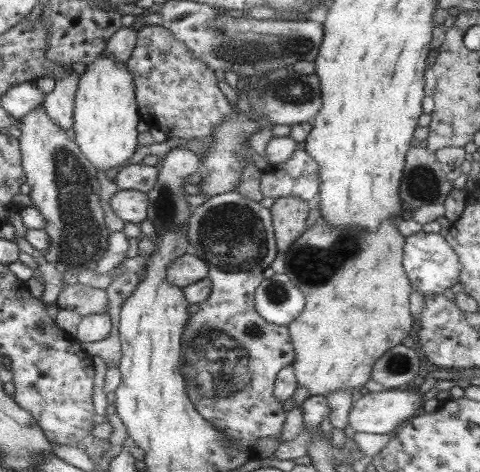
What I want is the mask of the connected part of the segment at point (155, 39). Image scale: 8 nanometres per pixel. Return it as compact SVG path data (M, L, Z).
M145 25L137 31L137 43L126 62L134 77L140 118L146 128L156 128L167 138L204 138L231 111L218 87L218 78L202 59L162 25Z

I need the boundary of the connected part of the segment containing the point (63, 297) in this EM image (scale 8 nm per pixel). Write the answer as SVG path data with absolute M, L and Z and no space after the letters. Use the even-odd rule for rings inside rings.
M75 283L63 287L63 291L57 299L59 309L74 310L74 312L86 317L94 314L107 313L107 292L100 288L85 286Z

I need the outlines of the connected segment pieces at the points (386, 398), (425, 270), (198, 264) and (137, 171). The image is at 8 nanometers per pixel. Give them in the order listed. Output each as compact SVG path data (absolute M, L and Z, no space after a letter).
M418 388L369 392L353 402L349 422L355 432L389 434L409 421L424 406Z
M424 231L416 232L416 234L405 238L403 252L403 267L410 279L411 288L414 288L422 296L427 294L443 295L444 290L458 284L461 269L460 259L440 234Z
M190 253L178 257L167 268L167 281L170 285L184 288L209 276L208 265Z
M134 164L119 168L114 177L114 184L120 190L134 190L148 194L158 186L158 170L156 167Z

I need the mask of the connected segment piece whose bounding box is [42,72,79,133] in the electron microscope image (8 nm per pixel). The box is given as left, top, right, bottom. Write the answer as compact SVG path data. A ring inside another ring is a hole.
M75 72L56 81L55 89L45 94L42 104L48 118L51 118L56 126L69 133L75 121L73 114L78 81L79 74Z

